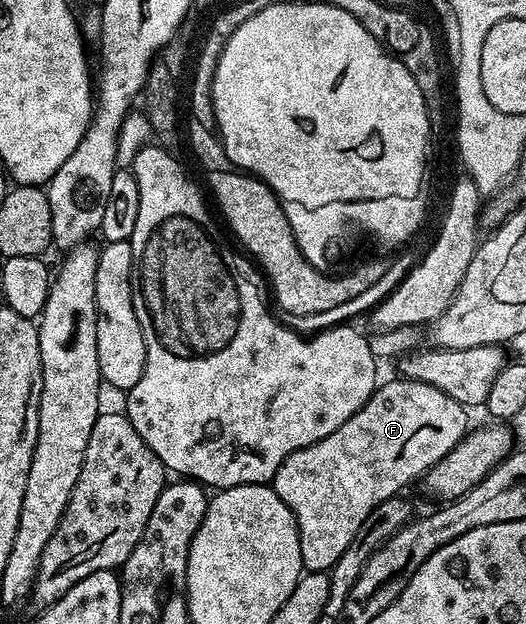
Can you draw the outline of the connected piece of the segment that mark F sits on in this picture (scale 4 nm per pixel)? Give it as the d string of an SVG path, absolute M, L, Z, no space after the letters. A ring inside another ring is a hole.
M402 376L396 379L396 382L387 382L384 386L382 383L376 388L364 406L349 416L337 432L329 432L325 440L317 440L317 444L309 444L293 452L283 461L281 468L277 468L273 489L295 517L304 571L330 571L341 552L353 544L353 536L357 536L369 512L373 512L377 504L403 492L414 478L415 481L422 479L427 469L444 458L468 432L468 407L453 400L453 396L445 396L445 392L441 392L441 388L433 388L433 384L415 382Z

